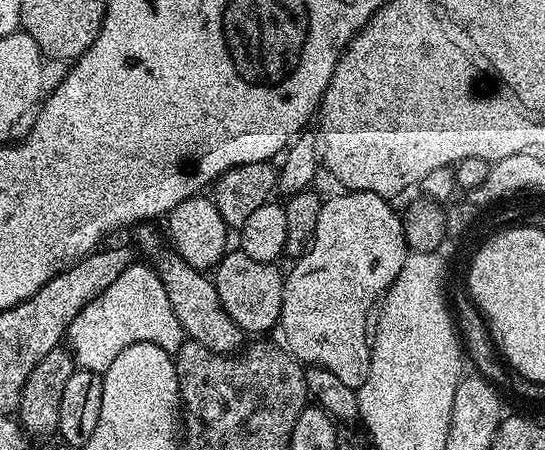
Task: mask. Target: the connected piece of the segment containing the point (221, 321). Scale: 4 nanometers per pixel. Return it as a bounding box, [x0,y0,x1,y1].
[155,252,247,354]

